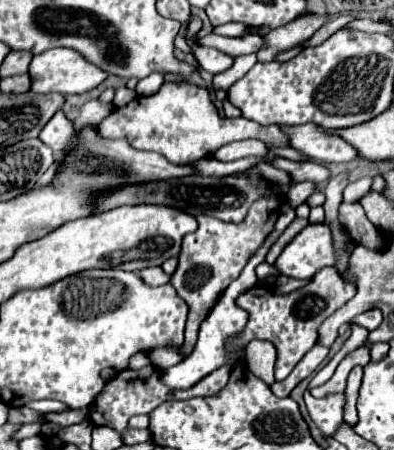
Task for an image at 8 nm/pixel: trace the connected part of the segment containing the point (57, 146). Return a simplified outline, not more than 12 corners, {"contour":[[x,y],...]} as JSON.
{"contour":[[57,111],[39,139],[61,151],[75,139],[73,123]]}

